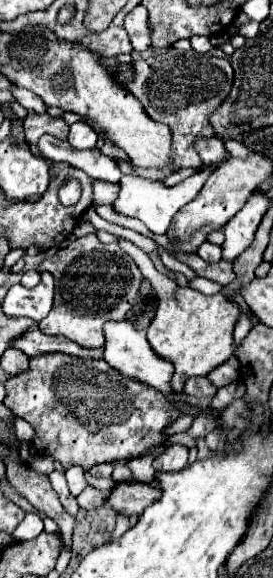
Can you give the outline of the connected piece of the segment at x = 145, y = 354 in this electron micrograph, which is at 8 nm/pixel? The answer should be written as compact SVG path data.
M131 320L109 322L109 326L105 326L105 338L107 338L107 342L105 342L105 356L103 358L113 368L117 368L123 376L135 378L141 384L151 386L153 390L161 392L163 396L177 396L169 384L169 380L173 376L173 364L169 364L169 360L165 360L153 352L153 348L147 342L145 330L137 330Z

